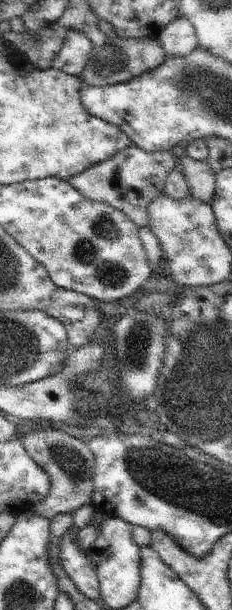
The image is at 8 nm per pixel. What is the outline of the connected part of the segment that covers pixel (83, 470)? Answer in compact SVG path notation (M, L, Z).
M57 426L39 428L38 431L34 430L30 434L22 434L21 442L28 456L50 476L50 492L42 501L27 509L30 517L42 516L50 520L61 513L71 514L74 510L78 510L78 506L92 505L92 492L94 491L92 472L94 472L96 462L87 444L59 430Z

